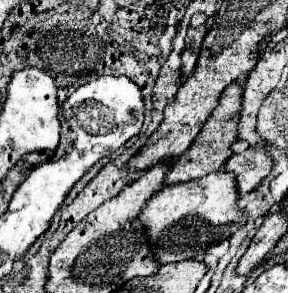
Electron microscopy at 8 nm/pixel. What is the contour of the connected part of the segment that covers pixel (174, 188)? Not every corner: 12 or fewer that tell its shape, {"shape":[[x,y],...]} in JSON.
{"shape":[[236,175],[166,185],[140,217],[156,259],[202,257],[248,221]]}

